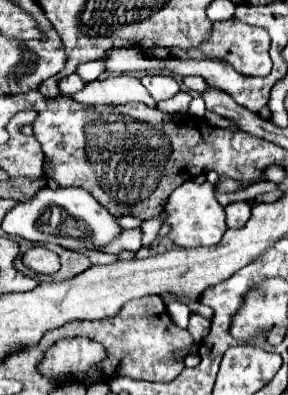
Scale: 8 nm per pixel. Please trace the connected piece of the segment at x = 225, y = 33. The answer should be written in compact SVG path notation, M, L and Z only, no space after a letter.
M217 21L213 23L211 29L211 37L209 41L193 51L181 51L181 49L173 49L173 53L181 55L181 57L191 57L191 59L221 59L227 61L235 71L239 71L241 75L247 77L265 77L271 71L271 57L269 57L269 35L265 29L261 27L251 27L247 23L241 21Z

